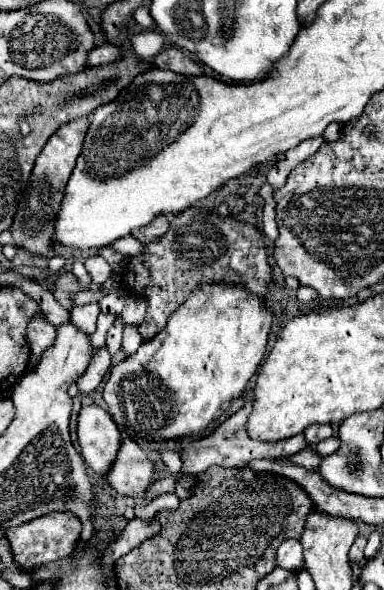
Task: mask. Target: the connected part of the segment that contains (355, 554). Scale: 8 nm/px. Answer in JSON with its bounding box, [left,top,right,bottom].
[348,537,366,563]

